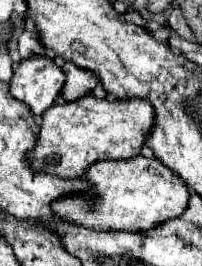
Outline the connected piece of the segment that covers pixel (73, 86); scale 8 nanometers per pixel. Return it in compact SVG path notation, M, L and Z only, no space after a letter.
M74 63L64 65L64 75L66 75L66 85L64 85L62 97L66 101L76 101L76 99L92 93L92 89L100 83L96 73L82 69L82 67L76 67Z

